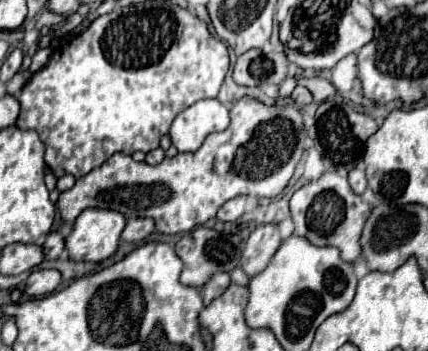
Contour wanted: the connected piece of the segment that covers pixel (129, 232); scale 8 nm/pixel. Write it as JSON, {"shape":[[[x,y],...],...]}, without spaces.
{"shape":[[[128,219],[126,229],[122,233],[124,241],[140,243],[154,231],[154,219]]]}

